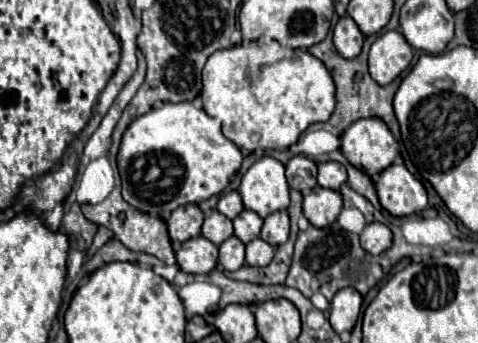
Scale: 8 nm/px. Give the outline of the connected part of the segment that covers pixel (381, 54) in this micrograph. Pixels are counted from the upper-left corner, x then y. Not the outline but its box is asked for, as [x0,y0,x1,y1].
[368,32,412,84]

